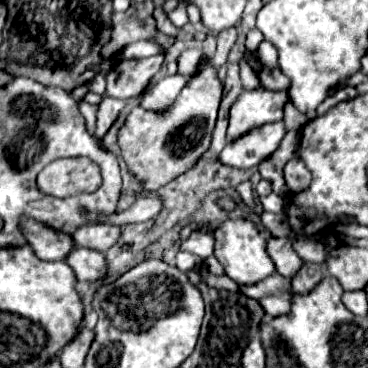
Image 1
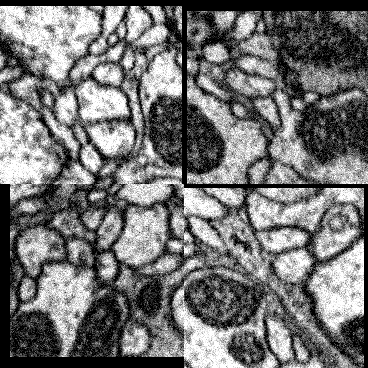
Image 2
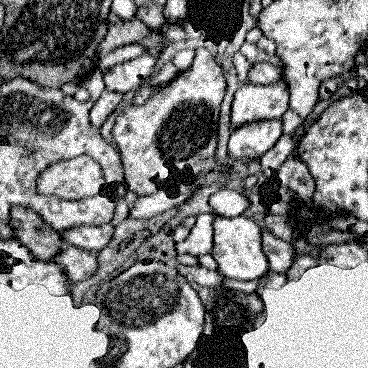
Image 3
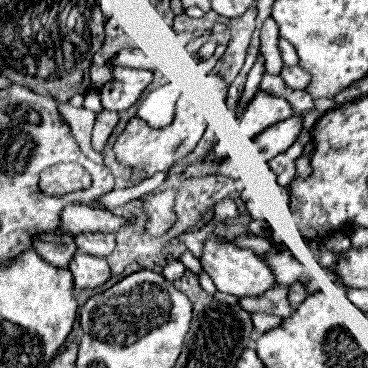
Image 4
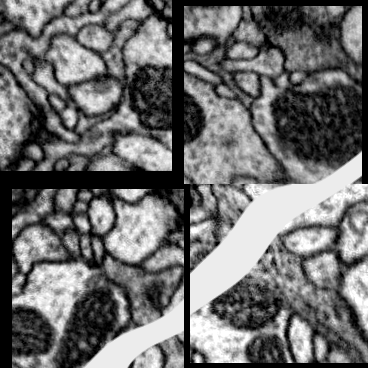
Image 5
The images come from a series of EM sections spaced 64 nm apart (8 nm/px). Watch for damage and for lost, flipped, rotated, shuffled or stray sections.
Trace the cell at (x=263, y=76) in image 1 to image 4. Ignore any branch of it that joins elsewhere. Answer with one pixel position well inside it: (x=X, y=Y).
(x=298, y=80)

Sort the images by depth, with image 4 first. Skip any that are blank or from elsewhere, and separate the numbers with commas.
4, 1, 3, 2, 5

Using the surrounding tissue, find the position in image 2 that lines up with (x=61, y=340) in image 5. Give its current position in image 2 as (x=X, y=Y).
(x=75, y=345)

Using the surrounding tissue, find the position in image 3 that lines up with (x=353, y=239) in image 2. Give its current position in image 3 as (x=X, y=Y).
(x=9, y=236)

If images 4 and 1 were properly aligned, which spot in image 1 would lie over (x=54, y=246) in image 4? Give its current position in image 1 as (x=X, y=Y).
(x=57, y=244)

